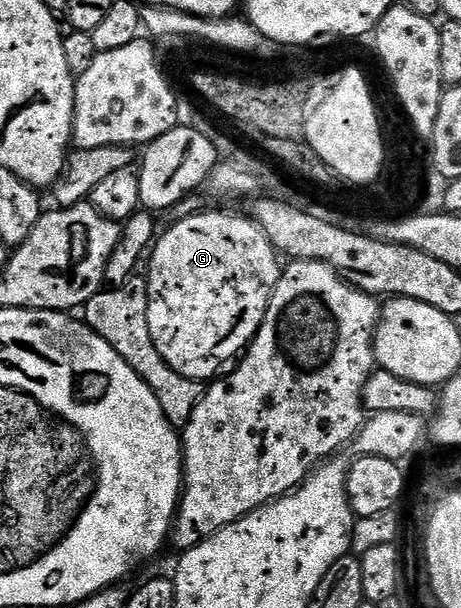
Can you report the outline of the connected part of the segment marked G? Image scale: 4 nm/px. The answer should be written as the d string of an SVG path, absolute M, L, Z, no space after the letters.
M202 211L182 221L174 220L172 222L173 226L171 226L166 233L164 230L164 232L156 238L155 244L151 249L150 275L147 280L149 287L147 323L151 327L151 339L155 343L159 355L163 355L163 359L175 371L179 371L179 375L183 375L187 379L195 379L202 383L216 378L218 374L220 374L217 372L219 372L236 353L237 356L244 354L245 350L249 348L250 341L252 341L255 334L259 331L259 327L267 315L269 304L271 303L271 295L275 291L277 280L279 280L283 272L282 262L277 262L277 260L279 260L279 254L277 250L273 248L271 239L267 239L267 235L257 226L257 222L253 220L252 216L245 215L245 217L240 217L237 213L209 212L210 211Z

